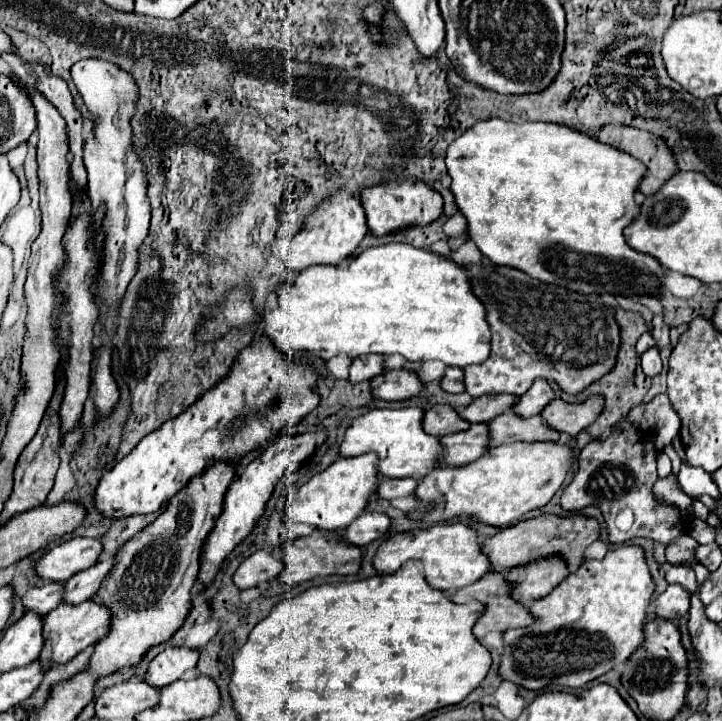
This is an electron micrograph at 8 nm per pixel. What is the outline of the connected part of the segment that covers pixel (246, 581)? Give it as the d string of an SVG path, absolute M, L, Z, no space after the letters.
M255 551L249 555L237 571L233 573L233 583L239 589L249 589L249 587L259 587L271 579L275 579L281 573L281 561L269 555L267 551Z

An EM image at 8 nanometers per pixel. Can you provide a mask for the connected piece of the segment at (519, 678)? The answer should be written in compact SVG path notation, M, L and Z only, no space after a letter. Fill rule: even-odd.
M617 547L599 561L585 561L575 573L551 591L547 597L529 605L535 623L525 629L511 629L503 633L503 653L499 661L499 677L511 681L527 691L543 691L555 687L579 689L585 683L611 671L615 665L629 659L629 655L643 643L643 619L655 583L647 569L643 549Z

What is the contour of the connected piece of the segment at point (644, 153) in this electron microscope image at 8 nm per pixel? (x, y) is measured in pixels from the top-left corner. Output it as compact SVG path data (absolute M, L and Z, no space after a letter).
M609 123L609 125L603 125L597 133L595 133L595 139L601 141L601 143L607 143L619 151L625 151L629 155L633 155L635 159L639 159L645 167L647 167L647 173L643 175L641 183L639 183L639 191L643 195L653 195L655 191L659 191L659 187L675 173L675 157L673 153L667 149L665 141L647 133L647 131L641 131L641 129L635 129L635 127L627 127L627 125L619 125L619 123Z

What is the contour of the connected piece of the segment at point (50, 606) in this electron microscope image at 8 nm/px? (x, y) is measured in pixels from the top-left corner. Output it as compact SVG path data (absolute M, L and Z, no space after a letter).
M45 583L43 587L33 587L27 595L21 597L25 611L33 611L35 615L47 615L53 611L63 597L63 583Z

